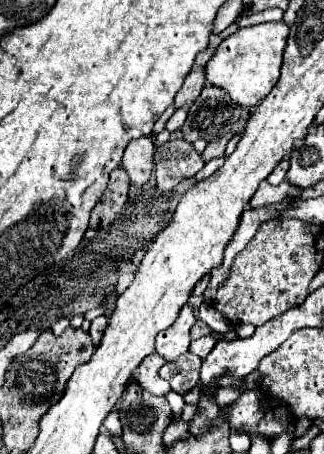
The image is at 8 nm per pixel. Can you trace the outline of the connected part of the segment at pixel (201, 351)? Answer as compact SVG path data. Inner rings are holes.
M207 335L207 337L201 337L201 339L195 339L195 341L191 341L189 351L191 351L193 355L205 359L205 357L209 355L209 351L213 349L213 345L217 343L217 339L219 339L219 337L213 337L213 335Z

